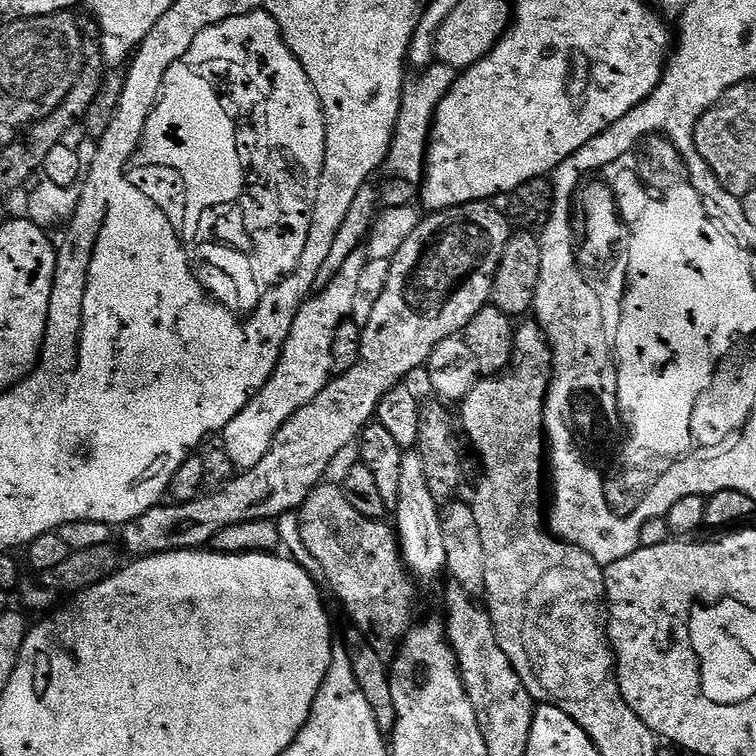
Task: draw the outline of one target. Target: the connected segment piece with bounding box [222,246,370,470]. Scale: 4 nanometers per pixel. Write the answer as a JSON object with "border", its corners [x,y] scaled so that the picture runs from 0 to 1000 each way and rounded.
{"border":[[[485,327],[468,331],[468,336],[458,341],[452,357],[447,357],[447,362],[437,368],[434,377],[422,382],[394,410],[389,431],[384,431],[384,442],[376,454],[368,484],[362,495],[357,495],[357,505],[352,505],[352,511],[341,516],[339,525],[296,566],[294,586],[299,601],[304,601],[308,620],[327,622],[341,616],[341,611],[352,606],[368,569],[373,569],[377,558],[394,542],[399,542],[405,532],[415,532],[415,526],[426,521],[434,504],[440,501],[438,463],[443,438],[466,417],[474,372],[479,369],[479,357],[484,357],[488,343]]]}

